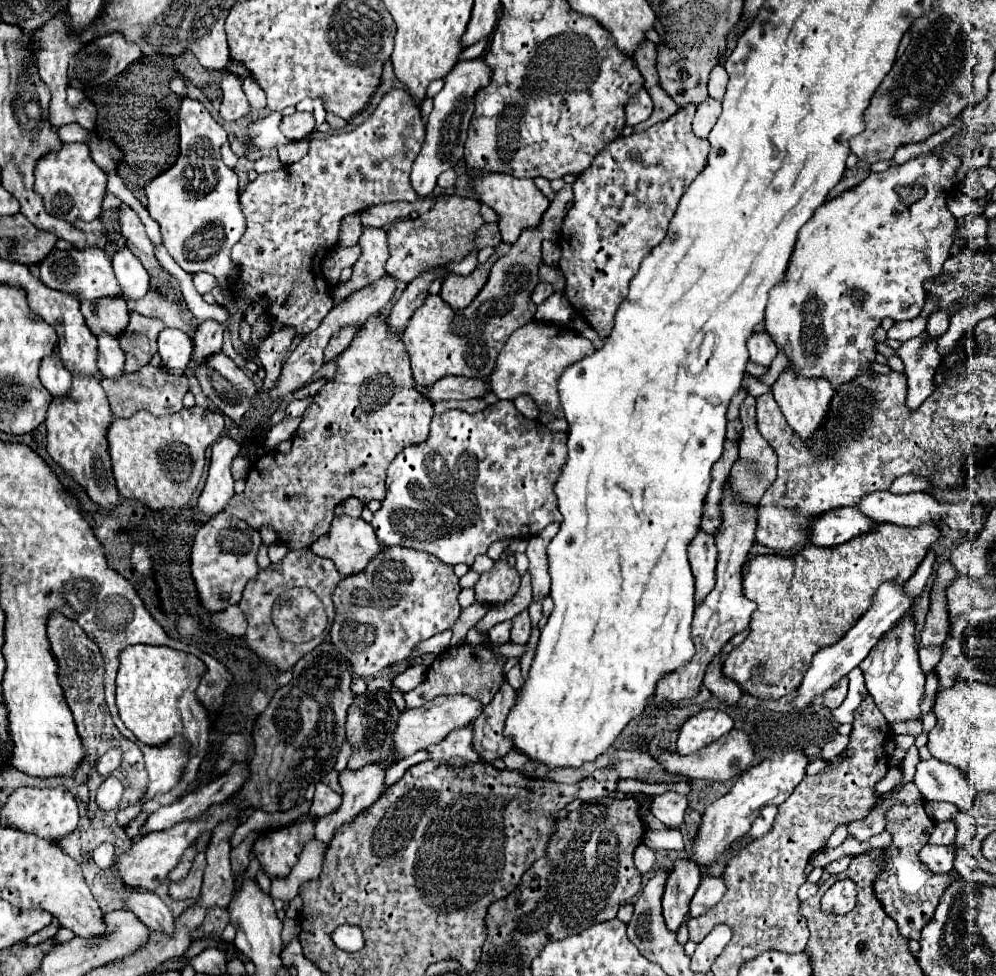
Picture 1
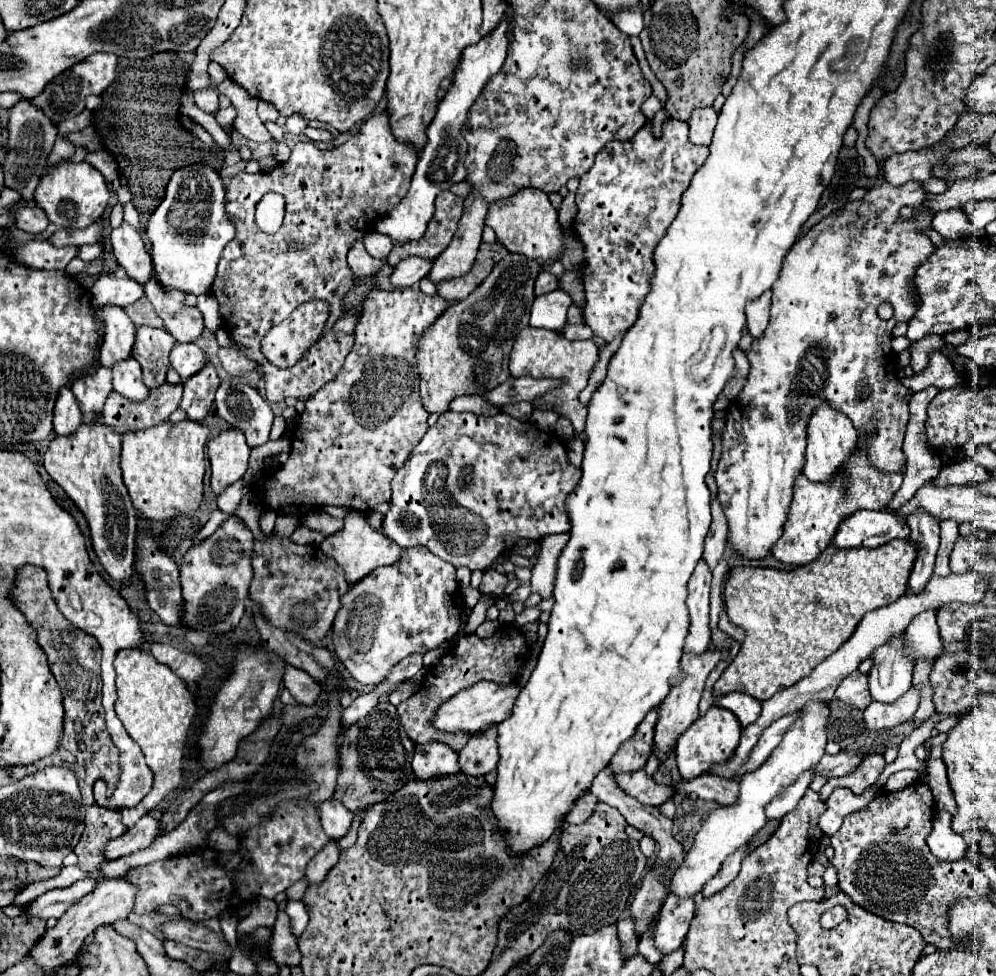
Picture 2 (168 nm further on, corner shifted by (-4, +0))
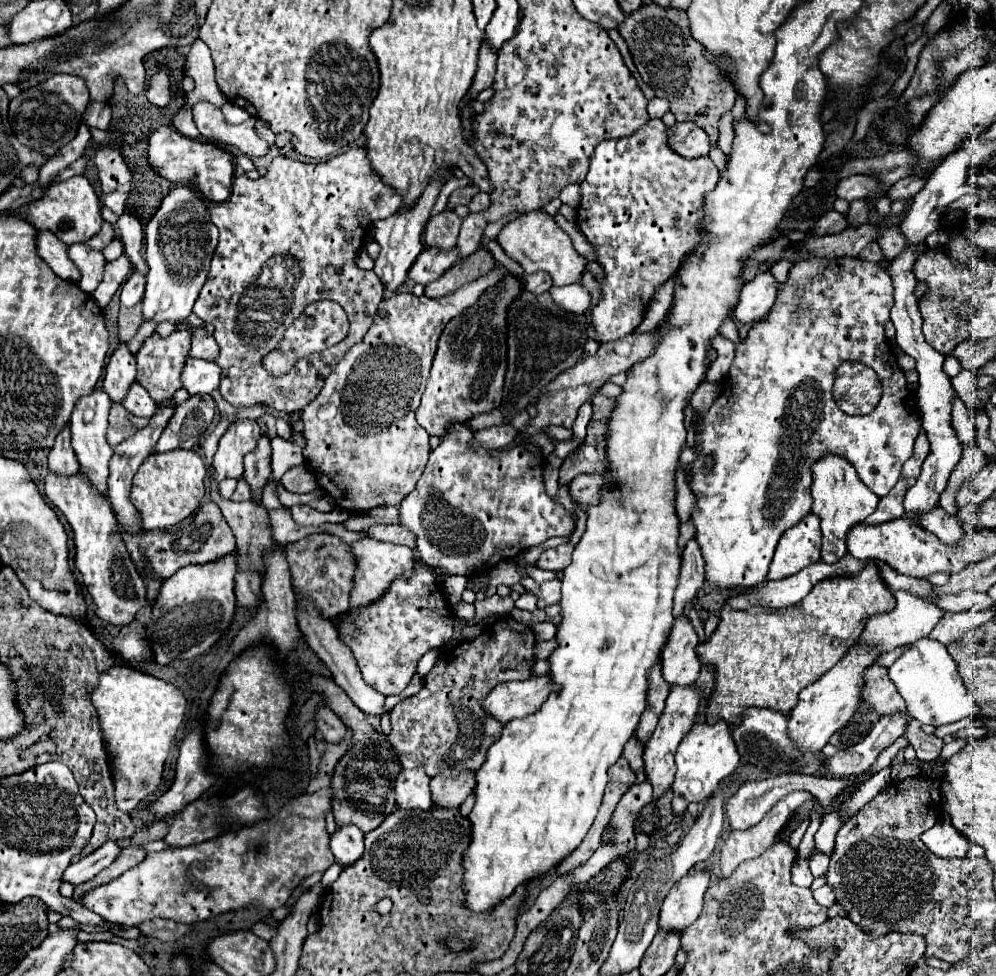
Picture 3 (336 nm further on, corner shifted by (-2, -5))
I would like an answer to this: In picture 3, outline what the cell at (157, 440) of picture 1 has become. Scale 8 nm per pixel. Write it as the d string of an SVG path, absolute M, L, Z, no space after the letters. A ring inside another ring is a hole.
M169 450L163 454L151 454L133 476L133 488L129 494L131 502L143 516L143 526L147 530L171 528L193 516L205 494L205 474L207 466L195 450Z

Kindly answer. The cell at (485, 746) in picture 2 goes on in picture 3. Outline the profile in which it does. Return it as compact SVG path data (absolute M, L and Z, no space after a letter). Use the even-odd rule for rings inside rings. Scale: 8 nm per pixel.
M445 768L441 774L437 774L431 780L433 804L445 806L445 808L457 808L473 792L475 784L477 784L475 772L469 774L469 770L449 770L449 768Z

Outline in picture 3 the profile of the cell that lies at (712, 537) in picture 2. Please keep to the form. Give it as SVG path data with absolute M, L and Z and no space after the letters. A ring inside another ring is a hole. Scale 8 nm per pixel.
M689 540L683 554L679 588L675 594L675 618L679 618L687 600L693 600L705 582L705 560L701 556L701 548L697 540Z

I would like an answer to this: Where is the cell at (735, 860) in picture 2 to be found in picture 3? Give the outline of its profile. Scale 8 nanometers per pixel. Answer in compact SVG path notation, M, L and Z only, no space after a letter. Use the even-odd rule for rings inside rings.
M809 792L787 794L767 812L767 816L757 826L753 826L753 830L731 832L721 850L721 878L729 878L741 862L761 856L777 840L781 828L787 824L793 812L807 800L811 800Z

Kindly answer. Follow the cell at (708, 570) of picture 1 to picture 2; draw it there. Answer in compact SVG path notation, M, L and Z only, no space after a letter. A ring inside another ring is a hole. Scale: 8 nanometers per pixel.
M705 561L695 567L687 585L687 609L689 609L689 635L683 645L683 653L701 655L709 649L709 589L711 589L711 569Z

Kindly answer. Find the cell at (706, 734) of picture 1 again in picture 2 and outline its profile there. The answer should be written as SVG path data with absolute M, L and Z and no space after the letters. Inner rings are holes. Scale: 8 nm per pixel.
M713 705L677 741L675 755L677 755L677 769L681 779L685 781L695 779L699 775L711 773L713 765L727 763L739 745L739 735L741 735L741 725L735 721L735 715L723 707Z

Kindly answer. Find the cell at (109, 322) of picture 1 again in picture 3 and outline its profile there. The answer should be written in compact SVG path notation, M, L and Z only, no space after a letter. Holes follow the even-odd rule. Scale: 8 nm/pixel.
M119 342L117 350L105 368L103 388L113 402L121 402L129 386L135 382L135 356L125 342Z

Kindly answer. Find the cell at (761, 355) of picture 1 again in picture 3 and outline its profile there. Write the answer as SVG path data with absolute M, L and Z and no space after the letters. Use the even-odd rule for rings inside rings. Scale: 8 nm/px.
M771 272L757 274L751 282L747 282L741 290L735 318L745 326L759 322L775 304L775 286L777 280L771 276Z

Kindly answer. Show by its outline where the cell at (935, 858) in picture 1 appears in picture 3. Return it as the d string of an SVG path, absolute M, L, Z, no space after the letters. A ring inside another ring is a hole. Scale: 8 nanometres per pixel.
M941 816L937 824L921 834L923 844L941 858L963 858L969 850L969 840L953 828L949 816Z

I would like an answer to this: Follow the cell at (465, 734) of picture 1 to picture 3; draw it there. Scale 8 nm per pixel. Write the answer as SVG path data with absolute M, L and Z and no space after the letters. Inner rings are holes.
M421 768L413 770L401 770L395 782L395 800L397 806L411 810L411 808L421 808L429 810L431 804L431 794L429 794L429 782L433 776L425 774Z

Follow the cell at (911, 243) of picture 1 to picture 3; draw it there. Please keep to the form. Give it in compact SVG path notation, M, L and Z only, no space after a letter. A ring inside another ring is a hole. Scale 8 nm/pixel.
M805 254L803 260L799 260L797 264L791 266L787 282L777 284L777 302L771 308L771 312L767 314L767 318L759 324L755 324L747 338L741 342L741 346L737 346L735 350L735 360L731 364L731 370L725 378L725 388L721 392L721 396L713 402L711 410L705 414L705 418L701 420L699 428L701 428L701 454L697 460L701 460L701 468L697 468L697 472L691 474L691 490L695 492L695 496L699 496L695 510L691 512L691 518L695 522L697 528L697 542L703 550L703 558L705 558L705 578L719 588L745 588L745 586L755 586L761 584L767 576L767 568L771 564L775 546L781 538L781 534L795 526L809 510L811 510L811 494L809 494L809 486L811 486L811 464L815 460L819 460L821 456L825 456L827 452L833 454L841 454L845 456L857 470L859 478L867 484L867 488L871 492L875 492L877 496L885 496L889 494L889 490L897 484L897 478L901 478L901 468L903 464L911 458L913 454L913 444L917 438L917 432L921 428L919 416L917 416L917 408L915 408L915 400L913 394L907 388L903 370L897 364L897 358L893 358L891 354L891 342L885 338L885 324L889 322L889 310L893 306L893 284L891 278L887 274L887 270L883 268L881 262L869 262L869 260L857 260L855 256L837 256L837 258L813 258L811 254ZM841 362L861 362L869 368L873 368L879 376L879 382L883 386L883 396L881 402L877 404L875 412L867 414L867 416L847 416L845 412L841 412L841 408L837 406L837 402L833 400L831 394L831 386L833 386L833 376L837 372L837 366L841 366Z

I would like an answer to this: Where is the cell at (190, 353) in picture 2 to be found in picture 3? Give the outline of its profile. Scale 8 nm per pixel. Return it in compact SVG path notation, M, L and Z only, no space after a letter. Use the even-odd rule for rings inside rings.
M187 358L181 372L181 382L189 394L211 394L219 386L219 376L221 368L215 362Z

